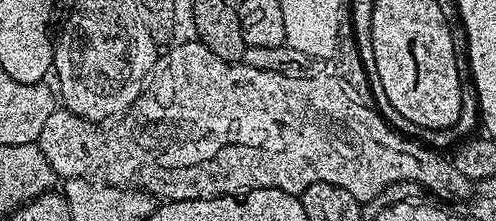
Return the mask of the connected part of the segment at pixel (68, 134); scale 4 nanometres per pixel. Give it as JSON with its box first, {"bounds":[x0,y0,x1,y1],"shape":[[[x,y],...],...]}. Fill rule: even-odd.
{"bounds":[37,40,472,203],"shape":[[[191,40],[191,42],[182,42],[179,46],[171,45],[166,55],[159,57],[157,61],[155,61],[153,70],[150,71],[150,77],[145,86],[142,88],[142,95],[138,97],[134,103],[131,104],[130,109],[126,111],[125,114],[121,115],[120,121],[117,124],[119,126],[111,125],[107,128],[105,125],[99,124],[97,122],[86,122],[80,116],[76,116],[72,113],[71,110],[65,108],[56,108],[52,112],[52,116],[48,116],[48,121],[44,124],[44,132],[40,132],[40,136],[37,140],[37,145],[44,152],[44,156],[48,160],[48,164],[52,164],[52,168],[54,169],[55,175],[59,179],[65,180],[68,178],[89,178],[93,181],[103,183],[107,186],[121,186],[123,188],[129,188],[132,190],[143,190],[146,194],[154,195],[155,199],[165,200],[166,202],[179,202],[180,200],[200,200],[201,198],[229,198],[231,196],[241,196],[243,194],[247,194],[250,190],[259,190],[260,188],[276,188],[277,190],[283,190],[284,192],[288,192],[289,194],[297,194],[301,196],[303,192],[305,192],[308,188],[312,188],[312,184],[320,184],[323,182],[324,184],[336,184],[336,188],[345,188],[346,191],[352,192],[352,196],[356,196],[356,200],[358,202],[364,203],[368,200],[372,200],[376,196],[380,196],[384,192],[384,188],[388,188],[389,186],[394,186],[398,182],[415,182],[417,186],[419,186],[423,191],[431,190],[434,194],[439,194],[442,198],[466,198],[469,199],[472,194],[472,184],[468,181],[464,176],[460,176],[460,172],[456,172],[456,168],[454,167],[453,161],[449,157],[446,158],[445,153],[435,152],[431,147],[415,140],[413,137],[410,138],[401,138],[400,135],[397,134],[396,131],[393,130],[392,127],[389,126],[388,123],[385,122],[384,119],[381,118],[379,111],[377,109],[371,108],[367,103],[359,102],[357,98],[354,97],[354,94],[346,89],[345,82],[342,81],[341,78],[337,76],[331,76],[331,78],[322,78],[323,76],[315,76],[313,78],[293,78],[292,76],[280,76],[280,72],[264,72],[260,68],[252,68],[251,66],[247,66],[245,64],[239,64],[237,62],[225,62],[224,60],[220,60],[220,56],[216,56],[212,52],[208,52],[208,48],[205,46],[203,42],[199,42],[197,40]]]}

